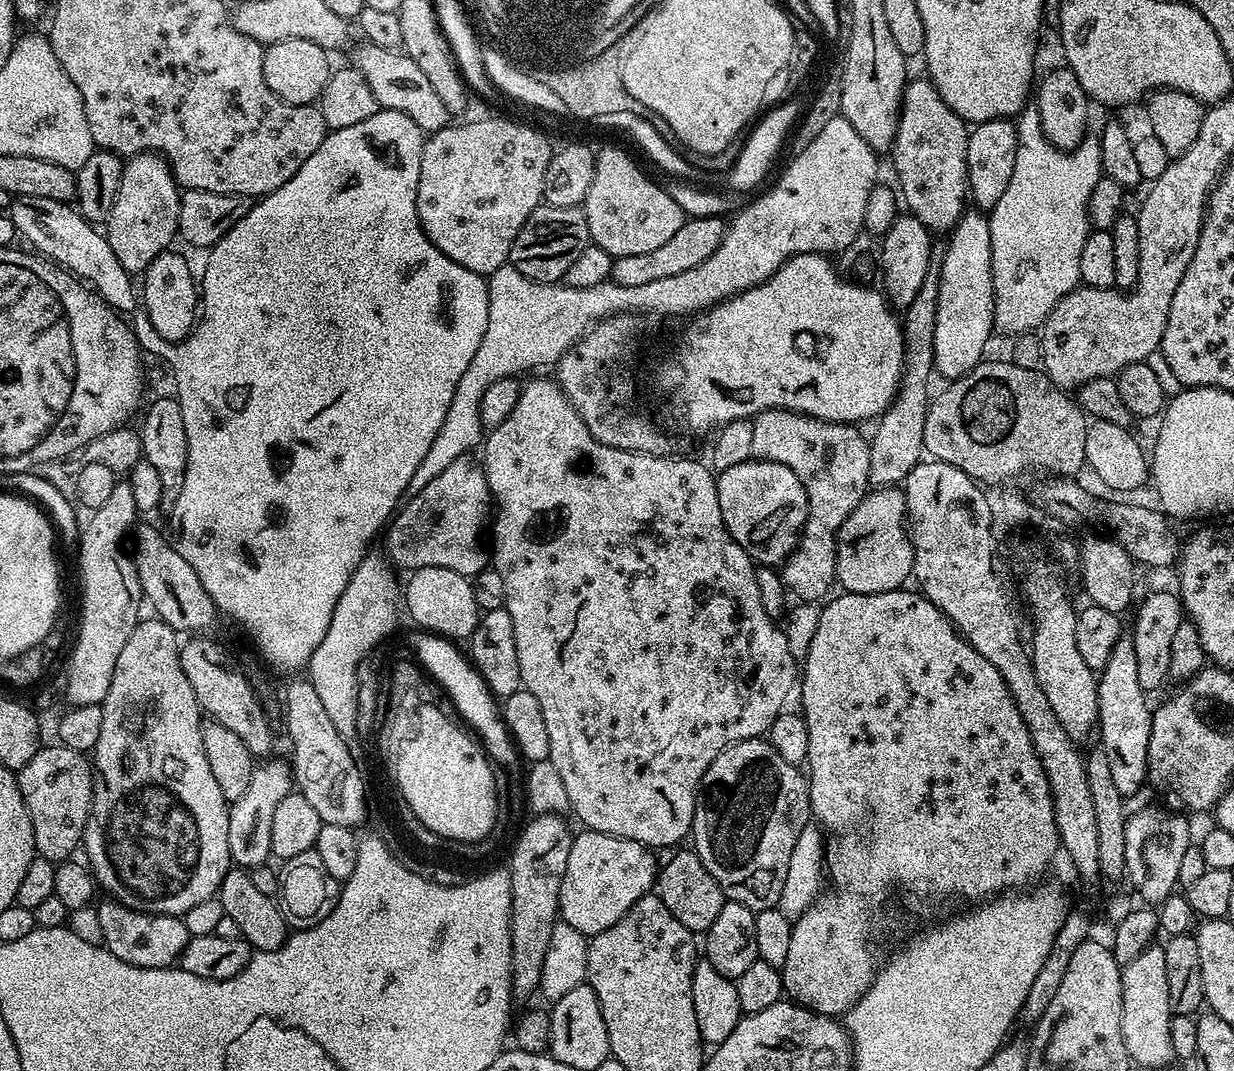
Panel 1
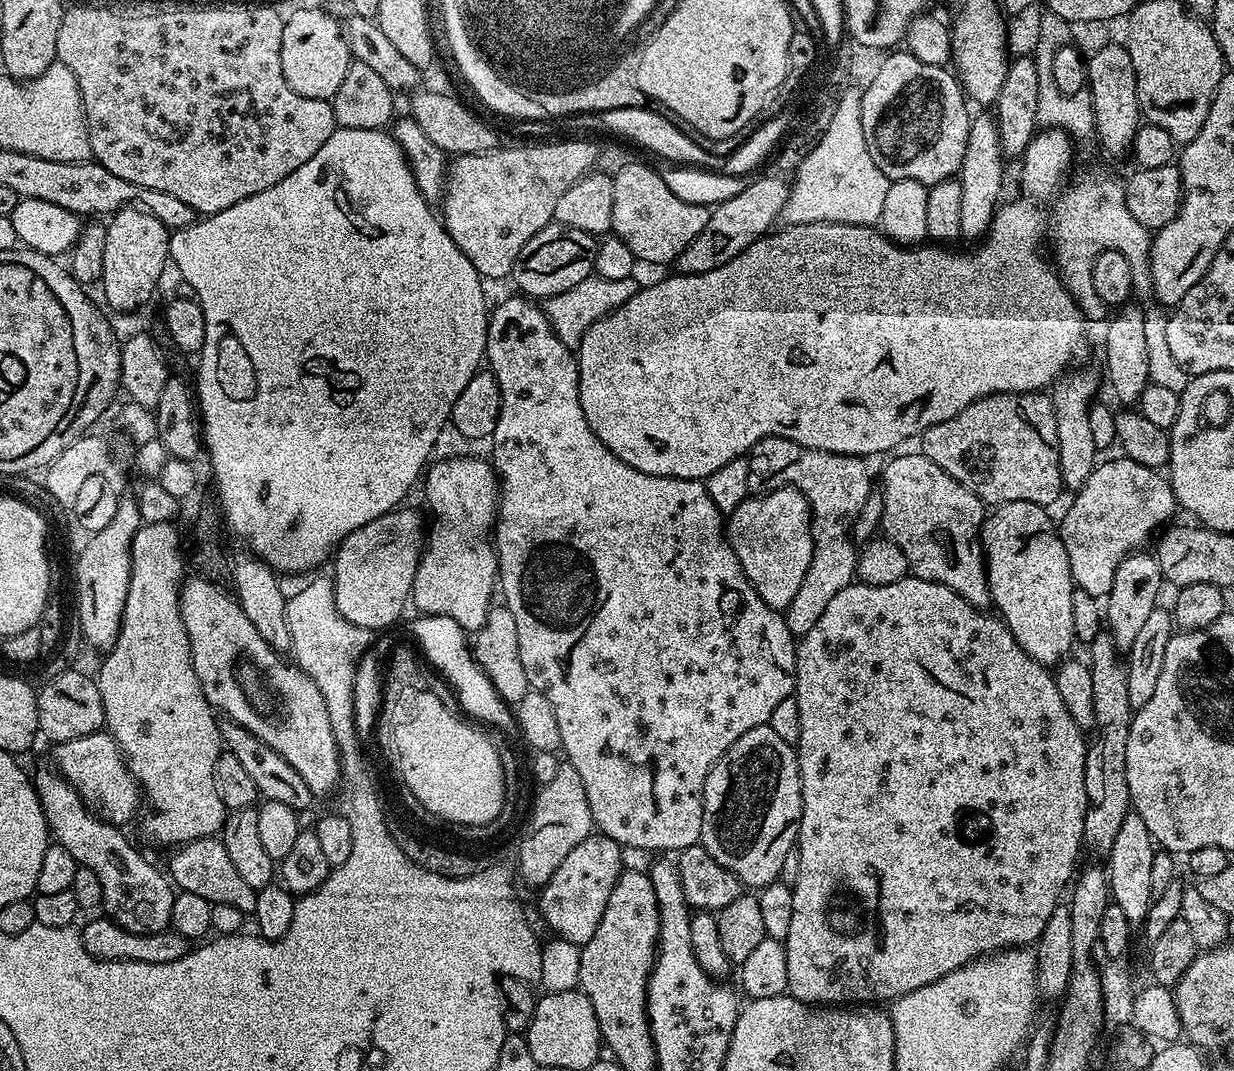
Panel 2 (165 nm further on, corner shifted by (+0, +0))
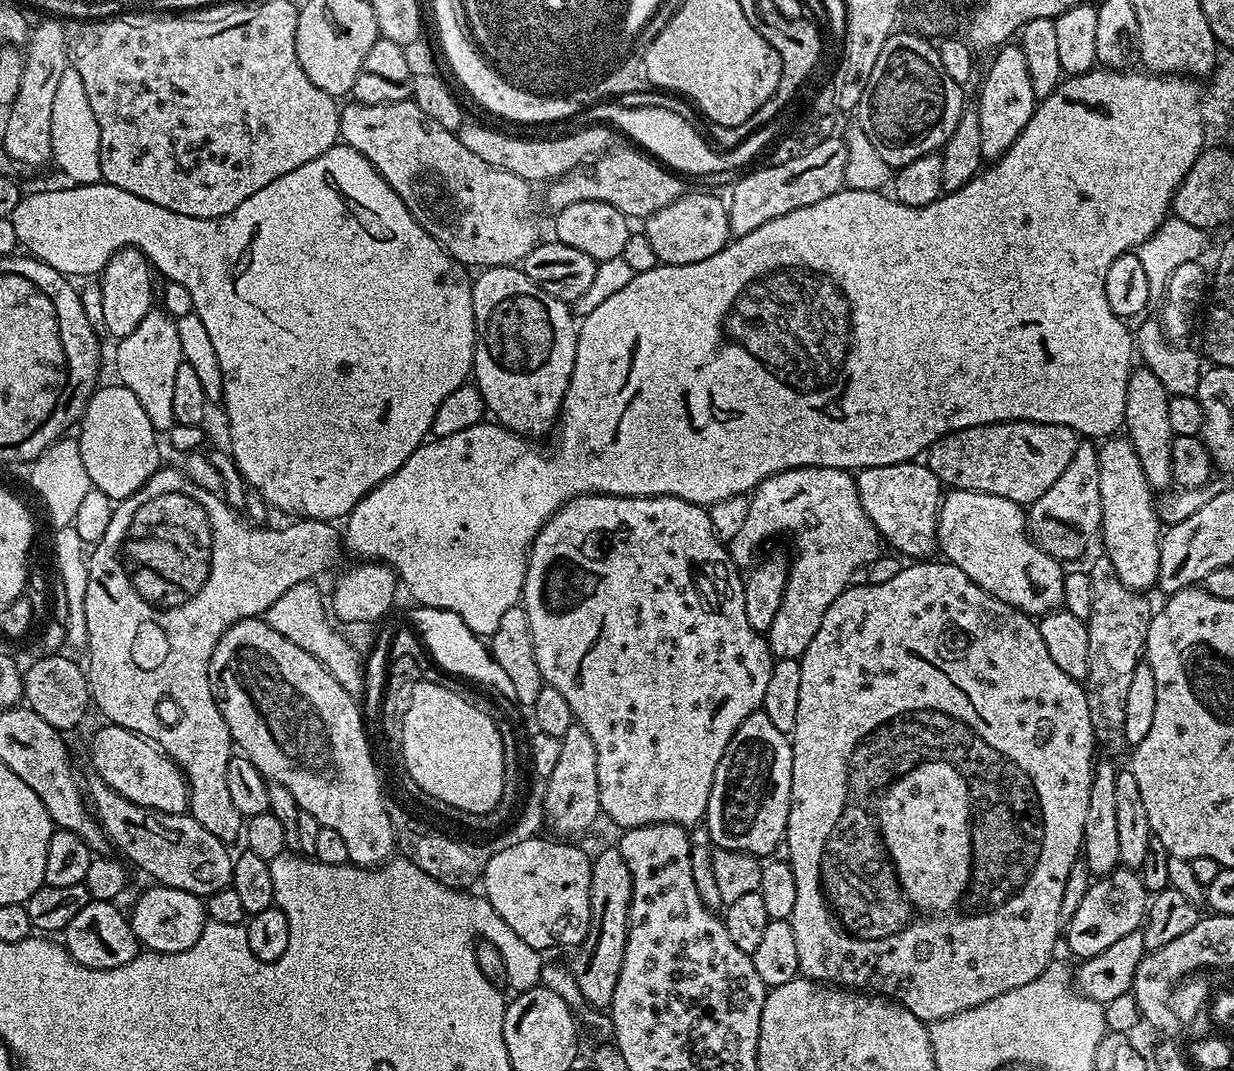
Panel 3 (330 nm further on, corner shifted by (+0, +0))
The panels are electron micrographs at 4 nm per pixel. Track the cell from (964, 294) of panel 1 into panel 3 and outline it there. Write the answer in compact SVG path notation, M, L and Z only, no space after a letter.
M1009 42L993 56L996 57L993 58L992 65L980 84L980 101L975 101L974 104L982 136L983 159L988 162L1006 155L1010 146L1014 146L1018 134L1026 130L1026 122L1030 122L1038 103L1034 88L1030 86L1026 56L1022 54L1019 43Z

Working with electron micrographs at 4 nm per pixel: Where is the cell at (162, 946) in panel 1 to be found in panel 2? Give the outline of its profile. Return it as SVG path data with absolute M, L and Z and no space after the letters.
M51 767L48 768L38 769L36 776L34 772L36 793L48 823L48 831L54 837L55 843L66 846L66 850L70 850L71 856L76 859L79 867L89 868L94 870L94 874L98 874L98 882L102 882L102 908L103 911L108 911L105 912L107 919L113 920L118 926L122 926L122 930L130 930L134 934L158 934L165 931L171 925L172 911L177 897L171 879L163 871L160 873L120 833L123 831L117 825L109 824L107 820L102 820L96 813L91 812L84 805L84 799L74 790L74 786L70 786L70 782L66 777L60 775Z

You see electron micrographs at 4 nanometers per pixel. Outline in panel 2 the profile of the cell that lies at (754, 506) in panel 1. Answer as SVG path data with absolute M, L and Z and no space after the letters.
M782 487L767 494L749 496L741 506L729 513L725 521L725 536L755 592L776 611L786 610L798 594L813 556L812 508L808 499L794 487Z

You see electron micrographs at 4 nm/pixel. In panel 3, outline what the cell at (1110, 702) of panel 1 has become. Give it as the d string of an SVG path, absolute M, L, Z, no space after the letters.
M1120 438L1105 439L1104 448L1102 444L1099 449L1098 490L1102 498L1102 518L1098 536L1101 541L1104 539L1103 555L1114 562L1114 572L1118 578L1122 578L1130 590L1147 593L1148 588L1156 588L1162 520L1158 515L1157 501L1152 501L1154 490L1142 470L1142 462L1138 462L1132 441L1116 439Z

